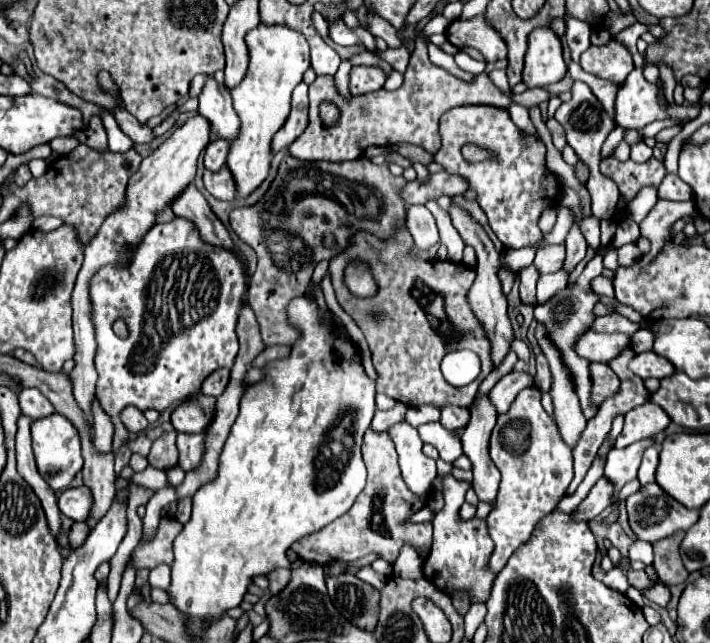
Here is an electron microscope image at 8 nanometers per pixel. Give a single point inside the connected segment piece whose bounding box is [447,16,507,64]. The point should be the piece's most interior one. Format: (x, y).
(474, 32)

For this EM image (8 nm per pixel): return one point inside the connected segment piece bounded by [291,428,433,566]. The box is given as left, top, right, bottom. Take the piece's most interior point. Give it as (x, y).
(378, 523)

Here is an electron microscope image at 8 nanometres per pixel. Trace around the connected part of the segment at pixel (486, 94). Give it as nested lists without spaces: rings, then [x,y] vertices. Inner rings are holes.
[[[419,36],[417,46],[411,54],[407,72],[405,72],[405,82],[401,84],[399,90],[389,92],[389,90],[375,90],[359,96],[341,96],[335,78],[333,76],[317,76],[315,82],[309,86],[309,126],[299,136],[291,148],[289,154],[301,160],[331,160],[331,162],[341,162],[341,160],[355,160],[359,158],[365,148],[371,144],[377,146],[393,146],[393,144],[415,144],[425,148],[427,152],[435,154],[439,150],[441,138],[439,138],[439,118],[443,112],[461,106],[461,104],[491,104],[499,108],[509,108],[511,100],[531,108],[533,104],[541,104],[549,100],[549,92],[543,88],[528,89],[523,94],[513,94],[507,96],[501,92],[489,78],[487,74],[475,76],[471,82],[465,82],[451,72],[447,72],[441,66],[435,66],[429,56],[427,56],[427,46],[429,38]],[[321,100],[335,100],[335,104],[343,104],[343,118],[335,128],[323,128],[319,120],[319,104]]]

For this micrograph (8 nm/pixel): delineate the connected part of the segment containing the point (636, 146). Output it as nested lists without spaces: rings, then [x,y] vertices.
[[[643,140],[631,144],[631,160],[635,160],[635,162],[645,162],[645,160],[649,160],[651,154],[653,154],[653,150],[651,150]]]

